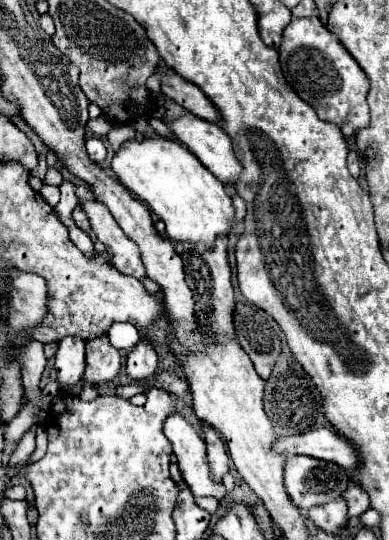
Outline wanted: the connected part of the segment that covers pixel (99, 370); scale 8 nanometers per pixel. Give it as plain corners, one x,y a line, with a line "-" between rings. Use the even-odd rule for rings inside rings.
99,335
85,343
87,343
87,367
81,377
81,383
67,389
67,393
73,393
73,395
77,395
81,391
85,381
93,383
93,385
97,385
101,381
111,381
119,373
119,367
121,367
119,351
115,347
111,347
111,343
107,341
105,335

